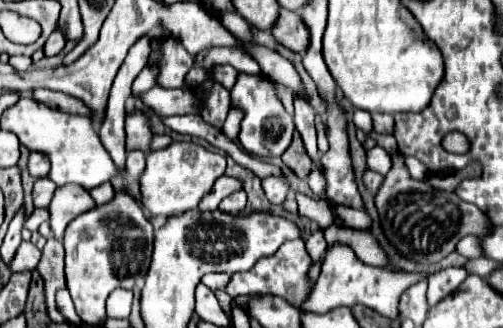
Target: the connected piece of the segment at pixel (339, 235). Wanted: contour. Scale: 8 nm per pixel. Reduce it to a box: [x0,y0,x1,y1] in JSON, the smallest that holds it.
[325,224,391,268]

